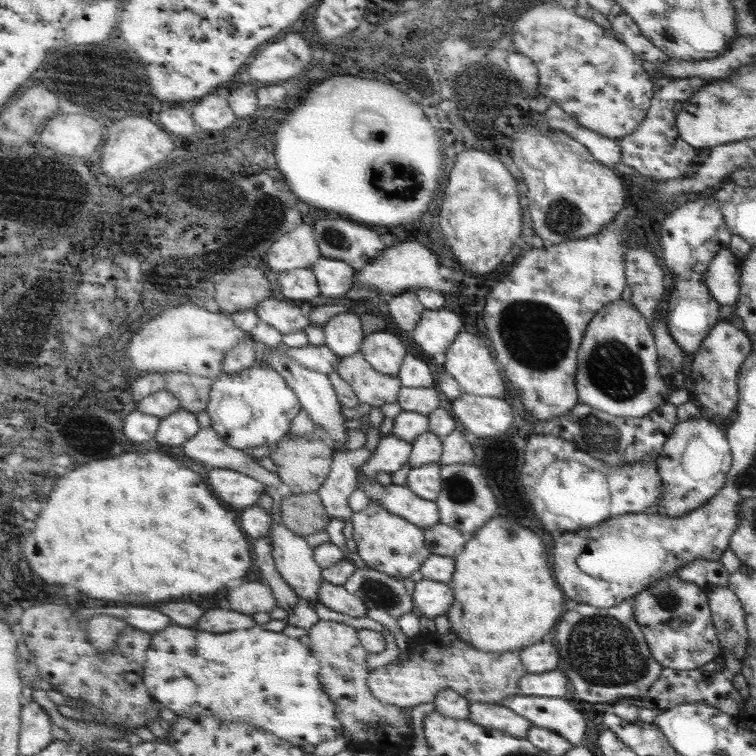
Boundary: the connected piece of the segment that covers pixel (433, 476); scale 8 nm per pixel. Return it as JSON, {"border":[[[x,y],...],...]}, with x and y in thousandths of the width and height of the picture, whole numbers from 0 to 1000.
{"border":[[[570,614],[541,619],[536,646],[541,646],[549,656],[573,664],[583,653],[583,616]]]}

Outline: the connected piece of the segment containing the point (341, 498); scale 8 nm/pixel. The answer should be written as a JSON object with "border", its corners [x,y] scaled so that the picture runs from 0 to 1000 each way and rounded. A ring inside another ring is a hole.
{"border":[[[480,590],[478,595],[467,595],[459,601],[446,601],[440,611],[440,622],[422,648],[422,656],[427,659],[427,667],[433,669],[433,677],[446,688],[464,688],[470,675],[464,672],[464,656],[475,648],[475,627],[472,619],[480,616],[480,611],[493,606],[493,595]]]}

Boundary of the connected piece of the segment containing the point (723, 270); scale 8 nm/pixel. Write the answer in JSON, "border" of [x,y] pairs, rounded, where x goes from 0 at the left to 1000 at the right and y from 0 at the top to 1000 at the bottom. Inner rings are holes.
{"border":[[[964,328],[951,331],[930,360],[930,376],[951,405],[970,405],[978,392],[978,344]]]}

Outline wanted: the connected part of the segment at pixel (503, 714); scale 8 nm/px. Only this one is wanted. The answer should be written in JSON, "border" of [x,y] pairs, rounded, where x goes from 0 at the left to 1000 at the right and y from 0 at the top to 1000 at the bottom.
{"border":[[[620,929],[618,952],[642,966],[660,966],[679,976],[694,976],[697,963],[702,960],[702,955],[689,950],[687,944],[679,944],[673,937],[647,929]]]}

